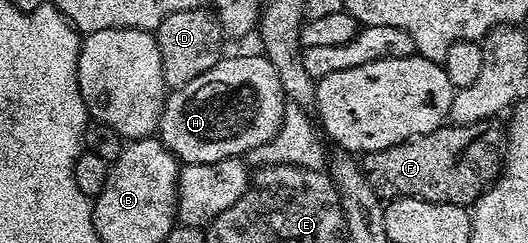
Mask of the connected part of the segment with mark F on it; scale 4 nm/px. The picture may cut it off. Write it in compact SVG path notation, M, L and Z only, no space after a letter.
M489 120L469 126L445 124L434 132L363 155L358 169L382 200L421 198L468 208L495 182L502 169L502 143L506 134L498 123Z

